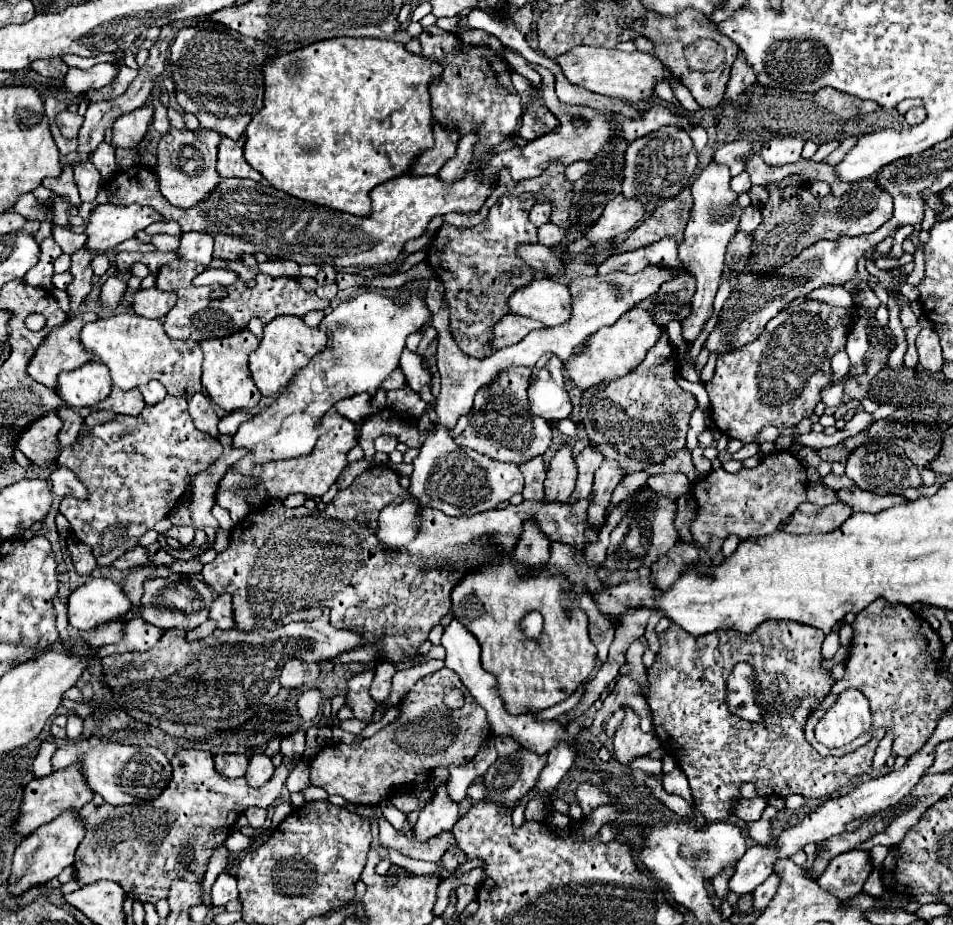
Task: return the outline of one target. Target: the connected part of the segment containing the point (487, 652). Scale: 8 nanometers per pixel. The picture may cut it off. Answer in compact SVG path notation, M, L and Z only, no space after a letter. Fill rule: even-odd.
M513 551L507 559L499 559L499 563L487 563L487 567L477 567L475 571L467 571L463 581L459 581L451 591L451 611L455 617L477 637L481 645L481 663L483 669L493 673L499 681L499 695L507 705L509 713L523 711L541 711L557 705L567 699L593 671L595 667L595 645L587 635L587 615L577 607L577 593L569 579L561 579L561 575L553 575L549 567L543 571L519 571L521 567L513 563ZM563 599L569 599L573 607L567 611L563 607ZM539 611L543 615L543 635L539 639L527 639L521 629L523 615Z

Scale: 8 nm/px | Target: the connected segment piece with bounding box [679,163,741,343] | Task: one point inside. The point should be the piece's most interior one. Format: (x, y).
(714, 218)

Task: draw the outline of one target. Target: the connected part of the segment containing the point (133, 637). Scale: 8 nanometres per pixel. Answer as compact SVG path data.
M131 617L123 621L123 641L119 645L107 645L103 651L95 651L99 659L115 653L131 653L131 651L147 651L151 649L161 637L165 635L165 629L155 627L141 617Z

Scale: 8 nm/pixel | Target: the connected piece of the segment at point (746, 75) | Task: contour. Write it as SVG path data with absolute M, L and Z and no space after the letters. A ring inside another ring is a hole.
M739 53L733 67L731 67L731 79L727 83L725 97L729 101L735 101L737 95L741 91L745 91L751 83L755 83L755 73L751 71L751 65L747 63L747 59L743 59L743 53Z

